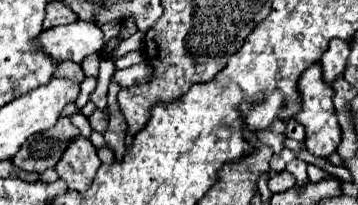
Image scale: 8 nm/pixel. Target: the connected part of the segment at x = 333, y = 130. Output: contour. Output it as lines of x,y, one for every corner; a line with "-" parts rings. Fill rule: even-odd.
312,64
308,70
304,70
304,74
300,76
298,80
298,92
300,92
300,112
294,116
294,120
298,124
304,126
306,130
306,140
304,140
304,146
308,148
308,152
312,152
314,156
320,156
320,158
326,158
328,154
336,152
338,144
340,144
340,138
342,138
342,130
340,130
340,124
338,124
338,118
336,118
336,110
332,106
332,98
334,98
334,90
324,82
322,78
322,70
320,70
320,64

